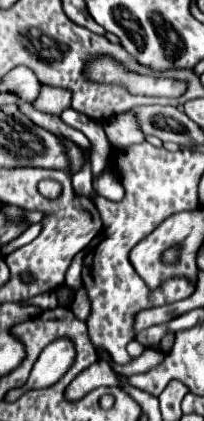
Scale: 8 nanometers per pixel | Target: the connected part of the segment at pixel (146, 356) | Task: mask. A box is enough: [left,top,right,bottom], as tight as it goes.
[107,349,165,377]

